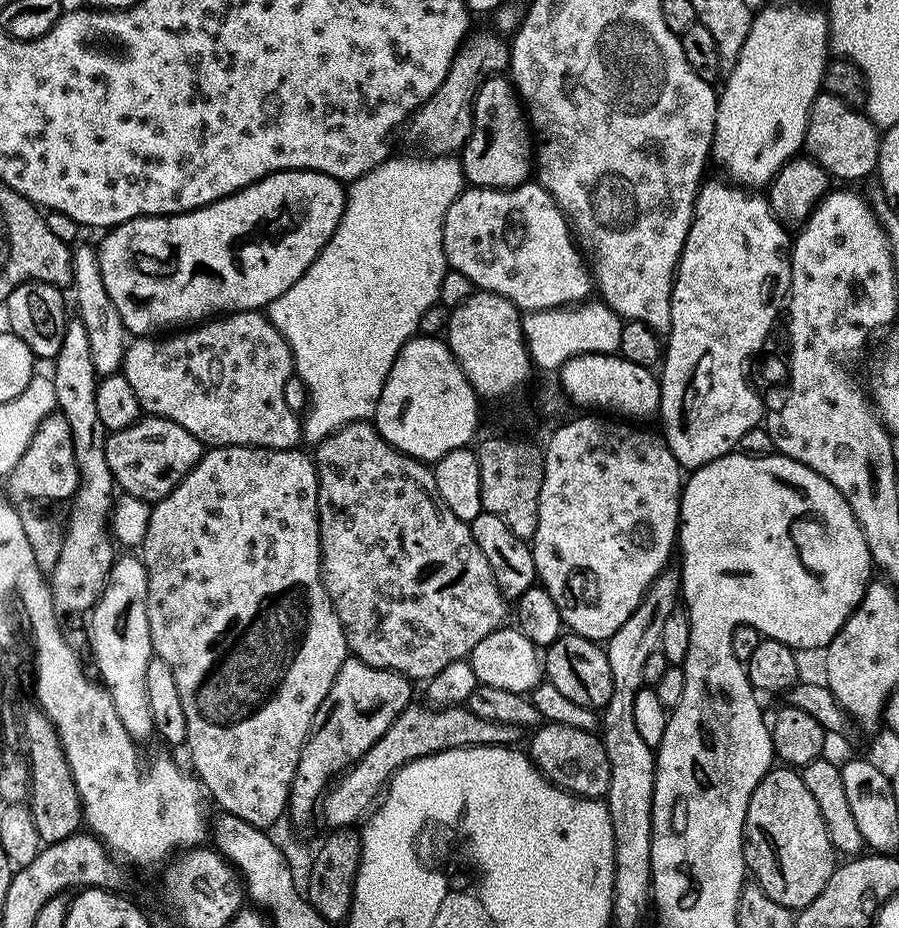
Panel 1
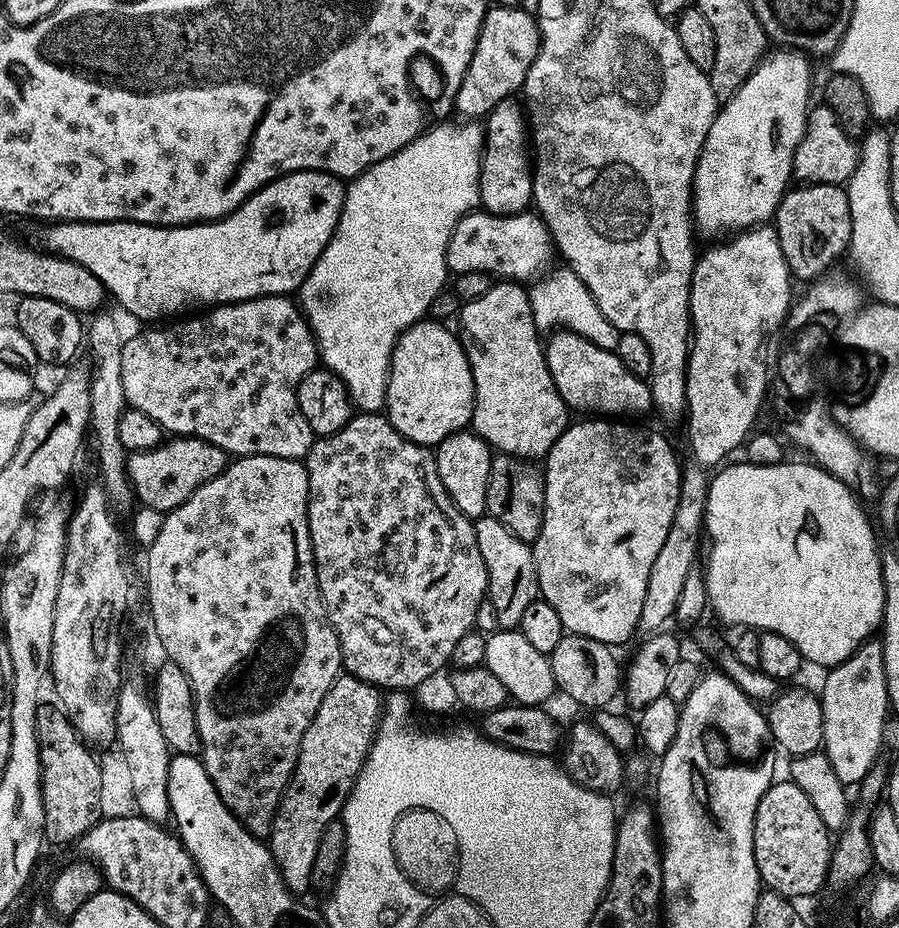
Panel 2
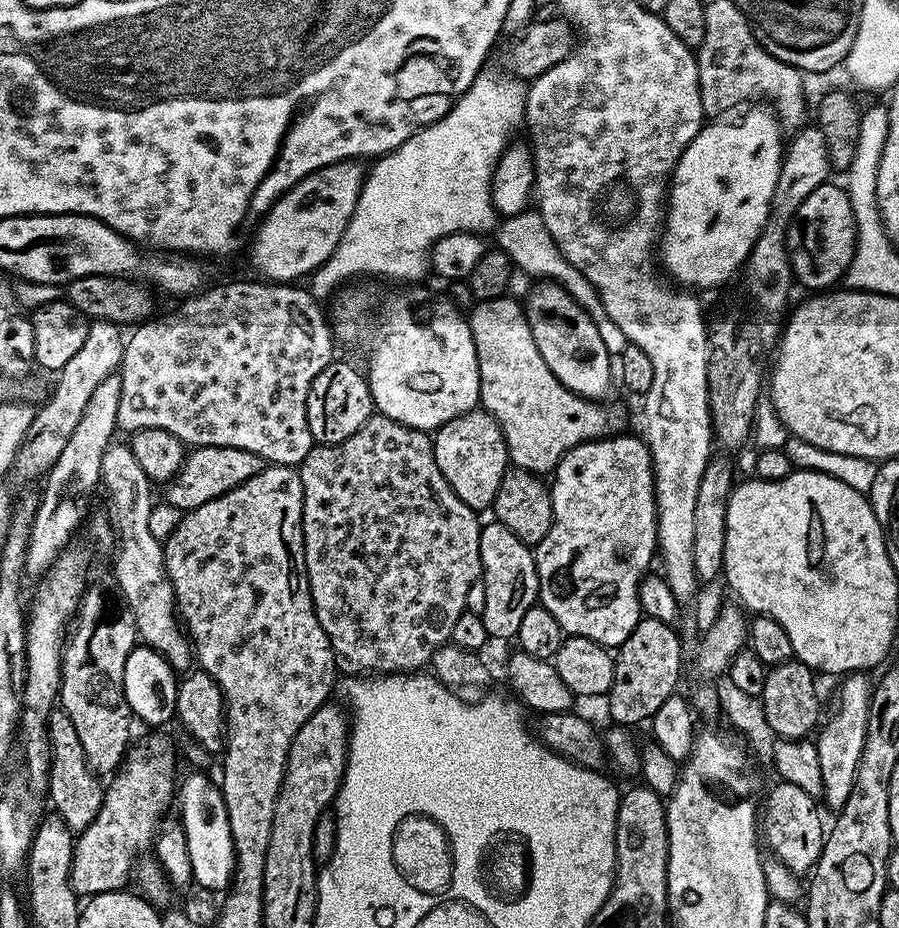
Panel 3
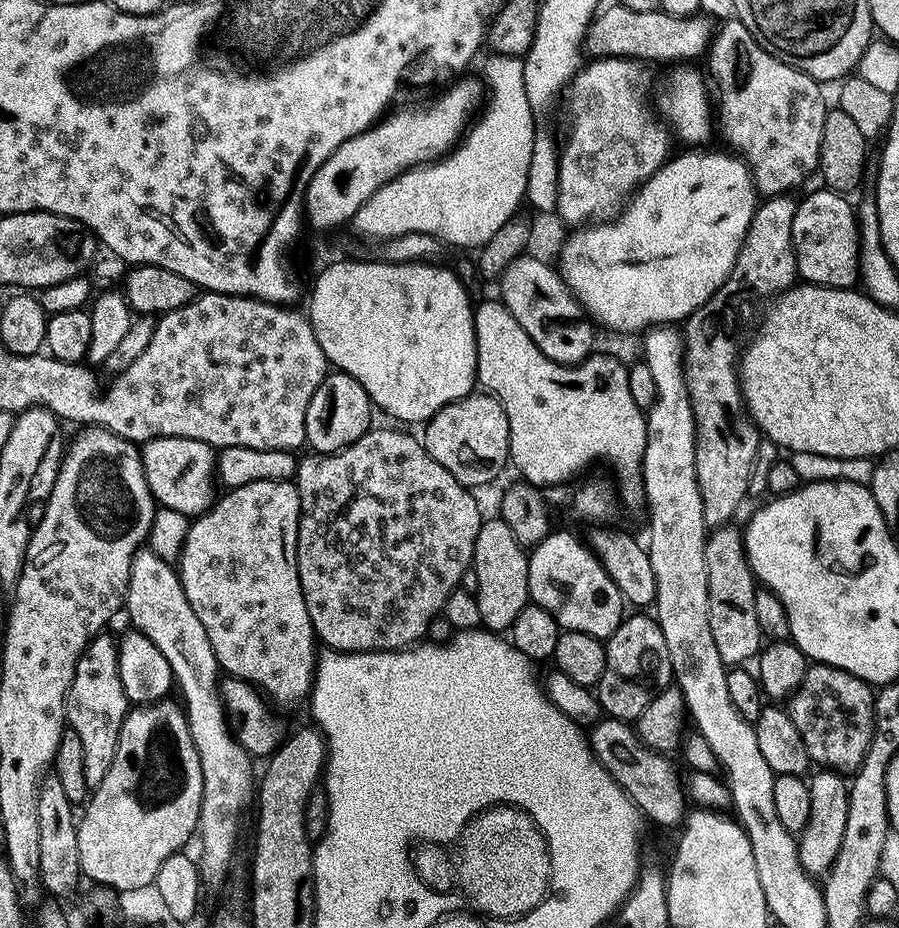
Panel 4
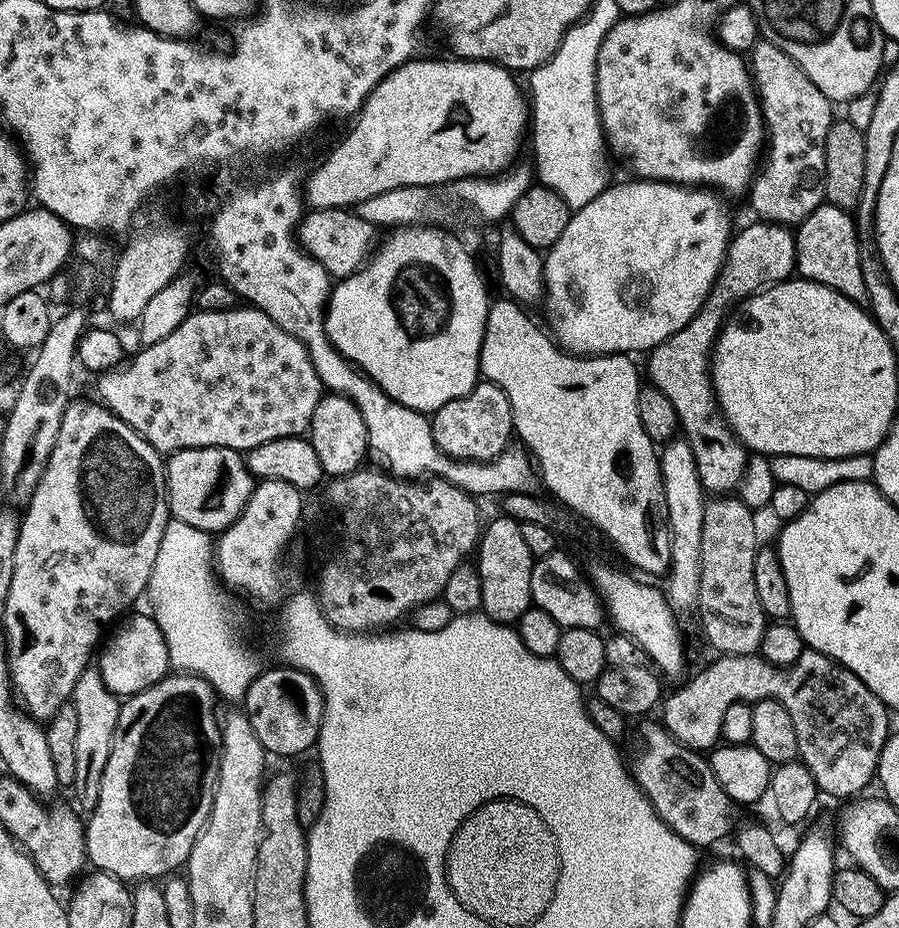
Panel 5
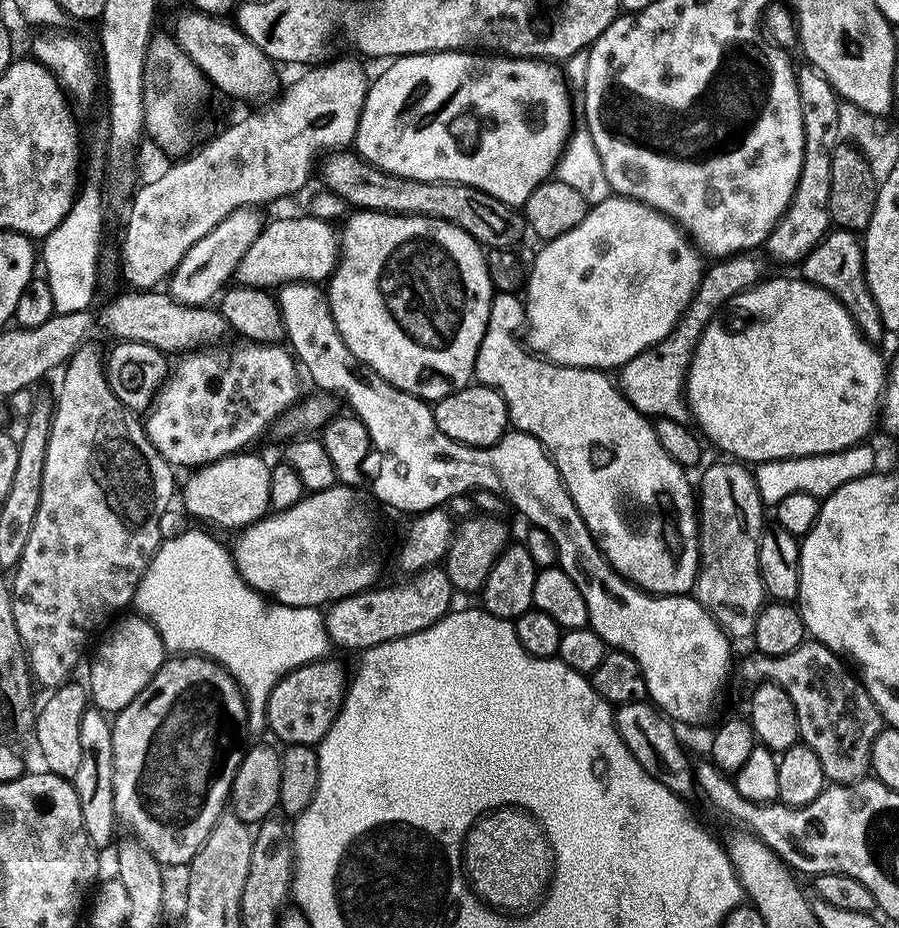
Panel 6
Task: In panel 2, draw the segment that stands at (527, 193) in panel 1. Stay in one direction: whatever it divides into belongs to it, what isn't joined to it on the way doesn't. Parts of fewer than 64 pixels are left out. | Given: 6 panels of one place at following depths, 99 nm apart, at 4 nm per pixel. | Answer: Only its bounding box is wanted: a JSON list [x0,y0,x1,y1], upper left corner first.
[444,210,554,282]

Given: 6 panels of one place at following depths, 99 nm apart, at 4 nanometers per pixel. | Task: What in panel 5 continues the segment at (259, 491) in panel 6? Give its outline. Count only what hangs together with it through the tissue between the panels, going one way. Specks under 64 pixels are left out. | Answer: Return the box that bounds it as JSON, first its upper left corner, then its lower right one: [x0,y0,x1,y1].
[164,448,254,534]

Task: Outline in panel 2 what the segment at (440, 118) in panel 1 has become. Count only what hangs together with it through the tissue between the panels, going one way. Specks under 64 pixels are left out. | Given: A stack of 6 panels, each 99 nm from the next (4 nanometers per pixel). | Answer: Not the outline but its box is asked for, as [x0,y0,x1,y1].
[455,6,540,118]

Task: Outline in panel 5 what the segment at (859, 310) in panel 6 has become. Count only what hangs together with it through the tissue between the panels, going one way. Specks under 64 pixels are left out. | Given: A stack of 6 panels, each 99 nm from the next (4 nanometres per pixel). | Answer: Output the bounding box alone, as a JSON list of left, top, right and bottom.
[795,202,868,304]

